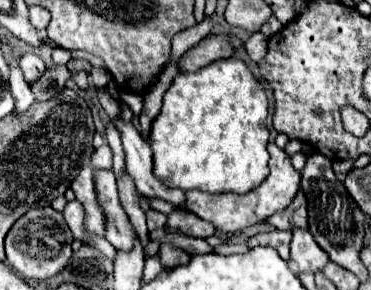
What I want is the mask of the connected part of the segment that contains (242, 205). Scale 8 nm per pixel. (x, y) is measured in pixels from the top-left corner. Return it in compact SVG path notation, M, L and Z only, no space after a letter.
M270 142L267 150L270 155L270 173L258 188L254 188L242 196L232 194L232 192L208 194L208 192L200 192L200 190L190 190L190 192L186 192L186 204L184 206L190 212L194 212L198 218L214 224L214 228L222 230L222 232L236 232L236 230L254 226L254 224L270 218L274 212L282 212L284 208L288 208L288 204L294 200L294 196L300 188L300 172L294 170L288 154L282 148L278 148L275 143Z

